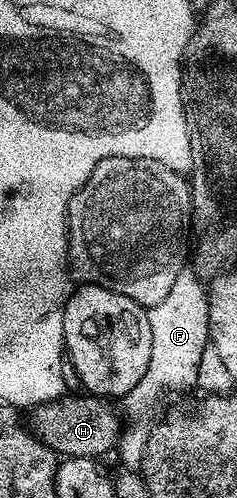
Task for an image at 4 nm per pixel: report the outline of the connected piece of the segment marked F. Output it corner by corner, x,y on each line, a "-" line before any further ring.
186,267
179,271
175,282
171,285
171,290
163,301
157,306
147,309
148,324
151,328
151,356
148,361
148,369
140,378
140,384
135,385
119,399
119,411
125,418
122,436
117,440
115,448
116,455
119,455
120,466
124,470
140,472
142,461
145,459
147,441
149,440
148,432
156,426
155,404
158,403
159,397
169,391
183,391
193,389
197,384
197,373
199,373
199,364
203,351
207,344
210,344
209,327
210,327
210,307
208,299
208,290
206,284
200,281
200,274
191,267

